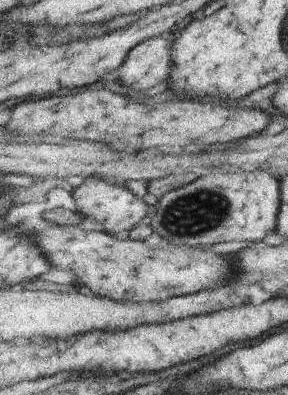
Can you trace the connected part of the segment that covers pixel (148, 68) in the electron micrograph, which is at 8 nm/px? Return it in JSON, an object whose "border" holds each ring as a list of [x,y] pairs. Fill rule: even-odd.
{"border":[[[154,37],[133,47],[118,72],[121,86],[149,92],[165,86],[173,73],[173,43],[165,37]]]}

